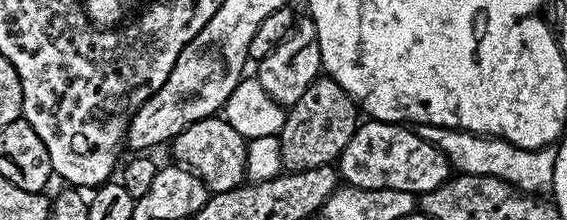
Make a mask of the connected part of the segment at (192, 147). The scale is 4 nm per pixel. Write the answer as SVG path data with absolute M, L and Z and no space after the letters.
M223 116L197 120L174 138L170 143L171 154L179 162L184 162L205 185L211 194L229 192L244 185L247 178L248 139L231 128Z

